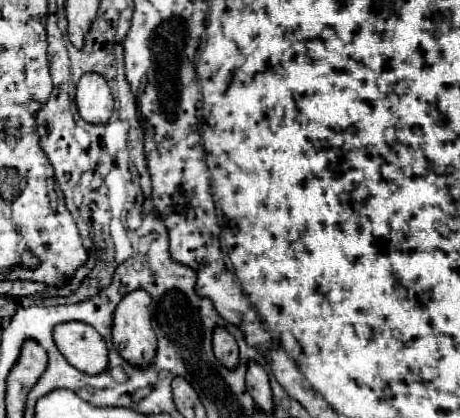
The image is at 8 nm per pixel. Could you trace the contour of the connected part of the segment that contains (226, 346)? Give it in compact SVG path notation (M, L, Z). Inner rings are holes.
M215 329L215 333L213 333L213 353L227 369L235 369L237 363L239 363L237 343L227 329Z

